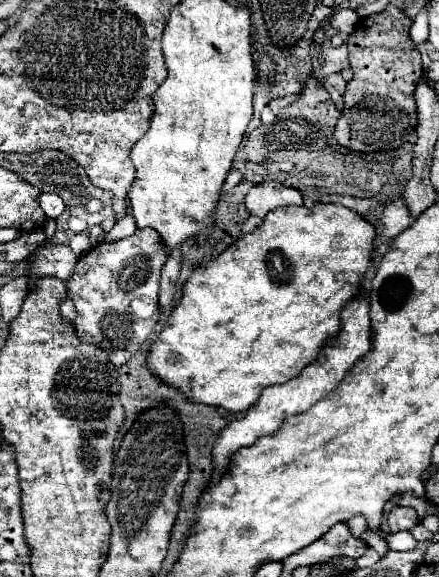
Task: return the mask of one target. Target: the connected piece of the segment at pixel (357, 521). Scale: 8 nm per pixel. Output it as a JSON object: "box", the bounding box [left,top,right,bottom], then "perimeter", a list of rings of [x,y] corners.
{"box":[347,516,367,538],"perimeter":[[[353,516],[351,520],[347,520],[347,526],[353,538],[363,538],[367,532],[367,520],[363,516]]]}

